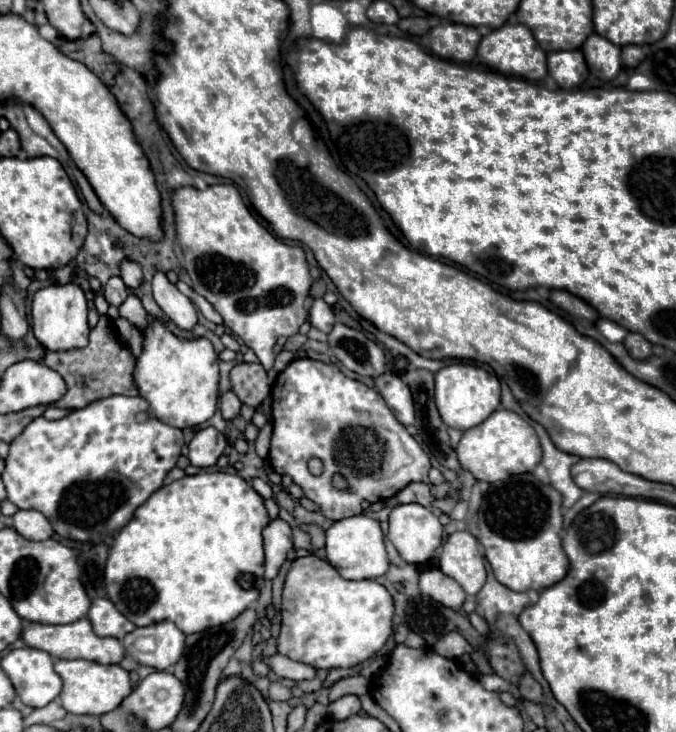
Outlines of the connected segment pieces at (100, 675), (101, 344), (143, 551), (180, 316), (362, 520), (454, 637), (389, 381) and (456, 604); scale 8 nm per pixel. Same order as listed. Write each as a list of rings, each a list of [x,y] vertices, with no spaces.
[[[56,660],[54,670],[64,682],[64,688],[60,692],[60,704],[70,714],[100,716],[100,714],[112,712],[132,692],[128,672],[124,668],[120,668],[118,664],[102,666],[98,662],[88,662],[88,660]]]
[[[100,316],[96,328],[90,332],[90,342],[86,348],[70,350],[66,354],[46,352],[44,364],[48,368],[56,370],[68,386],[68,392],[64,394],[64,398],[60,402],[56,402],[56,406],[60,406],[60,408],[68,408],[68,410],[84,408],[94,400],[108,398],[114,394],[138,396],[138,386],[134,382],[136,360],[134,360],[132,352],[128,350],[128,346],[122,344],[122,340],[118,338],[108,316]]]
[[[208,472],[208,474],[196,474],[196,476],[184,476],[182,480],[176,480],[168,486],[162,486],[156,490],[136,512],[134,518],[114,536],[114,544],[108,552],[108,562],[106,562],[106,572],[104,572],[104,582],[108,588],[108,596],[118,606],[130,622],[136,626],[150,626],[160,620],[170,620],[174,622],[184,634],[196,634],[202,630],[208,630],[210,626],[222,626],[226,622],[232,622],[238,618],[254,600],[258,600],[260,590],[264,586],[264,554],[262,554],[262,530],[270,524],[270,516],[264,508],[262,496],[252,488],[250,482],[236,474],[226,474],[226,472]]]
[[[158,272],[154,276],[152,290],[154,290],[154,300],[160,306],[160,310],[164,312],[164,316],[170,322],[174,322],[180,330],[190,332],[198,324],[198,310],[194,308],[190,298],[180,294],[178,288],[172,282],[168,282],[166,274]]]
[[[362,514],[338,520],[326,530],[326,558],[346,580],[380,578],[390,568],[380,524],[374,518]]]
[[[448,632],[434,644],[434,652],[446,656],[446,658],[460,658],[462,654],[472,654],[474,646],[468,644],[458,632]]]
[[[386,372],[386,374],[382,374],[382,378],[376,378],[374,382],[376,382],[378,392],[386,400],[388,408],[398,418],[398,422],[404,426],[414,424],[412,394],[410,394],[410,388],[402,382],[402,378],[392,374],[392,372]]]
[[[438,568],[424,570],[420,574],[420,590],[422,590],[422,594],[430,596],[432,600],[436,600],[452,610],[460,610],[466,600],[466,592],[458,586],[458,582],[454,582],[452,578],[442,574]]]

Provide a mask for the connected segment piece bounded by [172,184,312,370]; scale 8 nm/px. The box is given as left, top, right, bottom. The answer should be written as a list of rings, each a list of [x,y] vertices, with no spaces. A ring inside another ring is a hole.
[[[216,184],[206,190],[180,188],[174,192],[172,204],[176,210],[176,236],[192,288],[216,308],[224,318],[224,326],[240,336],[256,352],[260,364],[270,370],[276,338],[296,334],[308,316],[304,300],[312,276],[304,250],[278,242],[262,228],[232,184]]]

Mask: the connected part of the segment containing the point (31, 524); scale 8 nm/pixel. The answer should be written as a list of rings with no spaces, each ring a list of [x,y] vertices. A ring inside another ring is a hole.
[[[18,510],[12,520],[18,534],[22,534],[26,540],[46,540],[54,534],[46,516],[38,510]]]

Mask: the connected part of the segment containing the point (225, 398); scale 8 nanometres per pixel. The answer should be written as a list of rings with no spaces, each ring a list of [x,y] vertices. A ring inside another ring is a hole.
[[[228,390],[226,394],[220,396],[220,412],[222,412],[222,416],[226,420],[232,420],[234,416],[238,416],[240,414],[240,406],[242,406],[242,402],[232,390]]]

